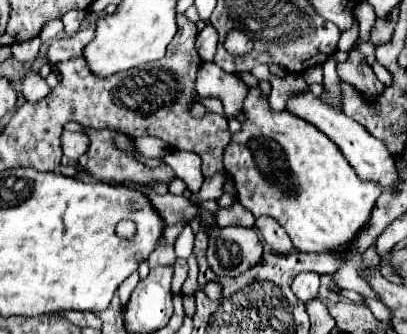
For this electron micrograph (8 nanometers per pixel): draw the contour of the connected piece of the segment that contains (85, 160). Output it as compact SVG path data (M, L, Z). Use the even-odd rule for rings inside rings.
M85 129L87 137L91 139L89 151L79 157L79 167L85 169L91 177L95 177L95 181L117 181L117 183L164 183L168 184L173 179L177 179L175 173L168 165L161 165L158 169L149 169L143 163L139 163L135 157L129 157L125 153L121 153L115 145L113 145L113 137L117 135L115 131L95 131L95 129Z

